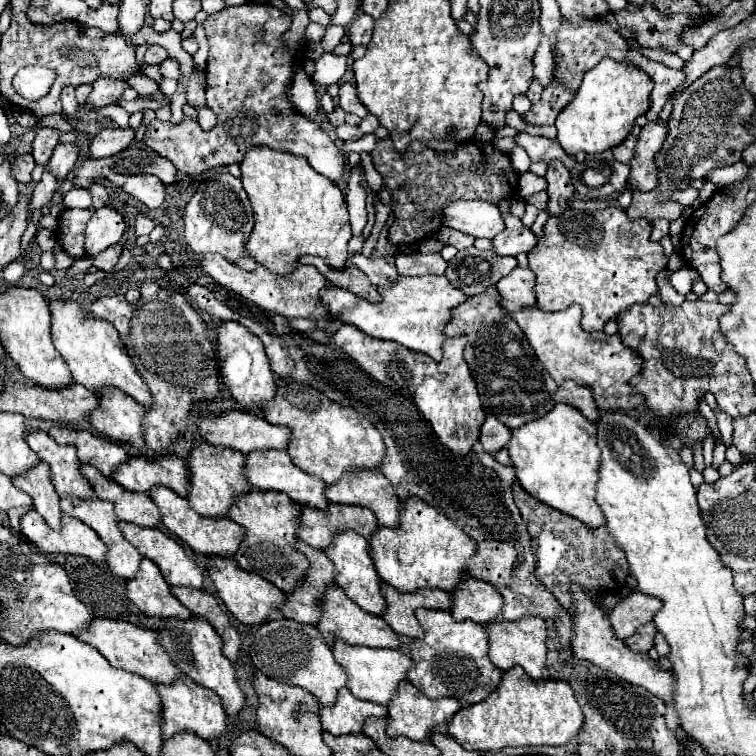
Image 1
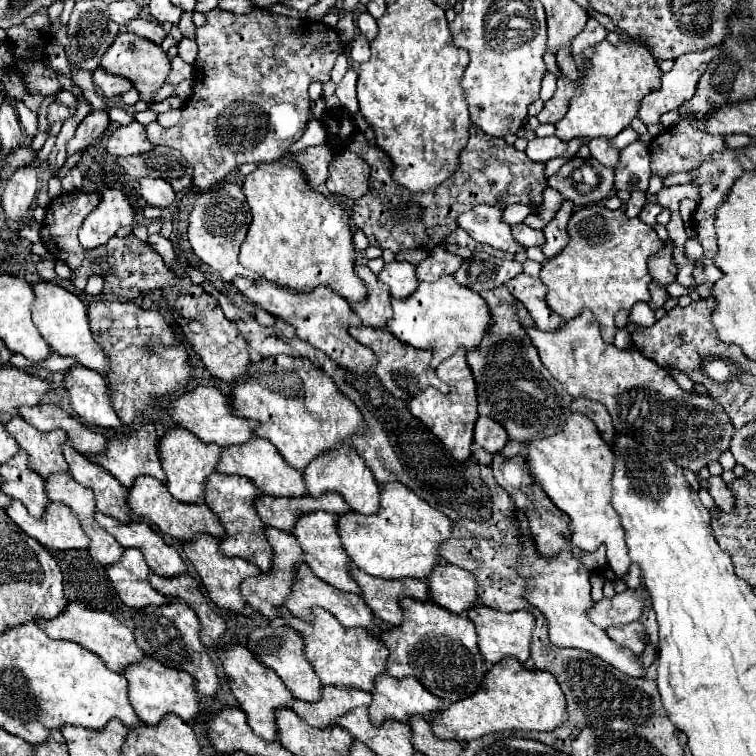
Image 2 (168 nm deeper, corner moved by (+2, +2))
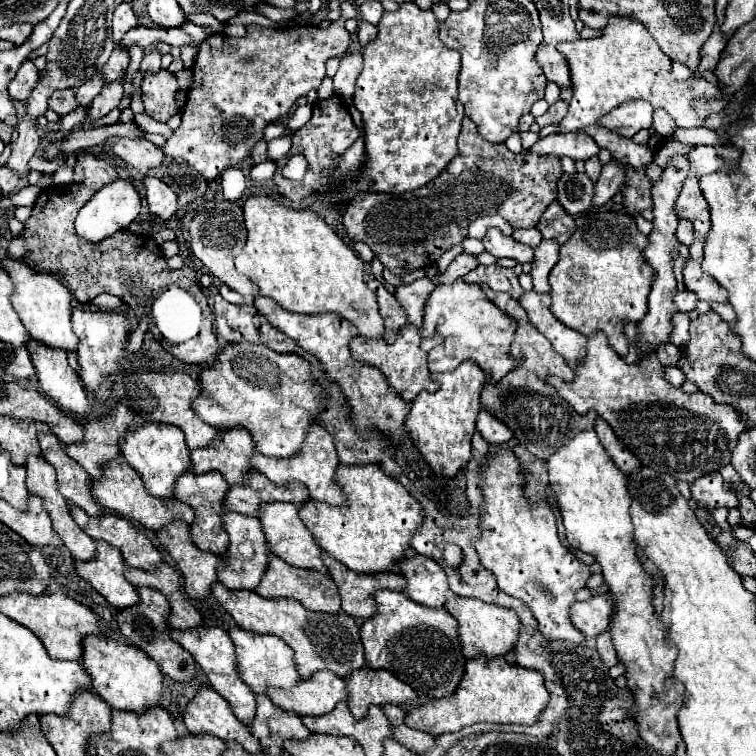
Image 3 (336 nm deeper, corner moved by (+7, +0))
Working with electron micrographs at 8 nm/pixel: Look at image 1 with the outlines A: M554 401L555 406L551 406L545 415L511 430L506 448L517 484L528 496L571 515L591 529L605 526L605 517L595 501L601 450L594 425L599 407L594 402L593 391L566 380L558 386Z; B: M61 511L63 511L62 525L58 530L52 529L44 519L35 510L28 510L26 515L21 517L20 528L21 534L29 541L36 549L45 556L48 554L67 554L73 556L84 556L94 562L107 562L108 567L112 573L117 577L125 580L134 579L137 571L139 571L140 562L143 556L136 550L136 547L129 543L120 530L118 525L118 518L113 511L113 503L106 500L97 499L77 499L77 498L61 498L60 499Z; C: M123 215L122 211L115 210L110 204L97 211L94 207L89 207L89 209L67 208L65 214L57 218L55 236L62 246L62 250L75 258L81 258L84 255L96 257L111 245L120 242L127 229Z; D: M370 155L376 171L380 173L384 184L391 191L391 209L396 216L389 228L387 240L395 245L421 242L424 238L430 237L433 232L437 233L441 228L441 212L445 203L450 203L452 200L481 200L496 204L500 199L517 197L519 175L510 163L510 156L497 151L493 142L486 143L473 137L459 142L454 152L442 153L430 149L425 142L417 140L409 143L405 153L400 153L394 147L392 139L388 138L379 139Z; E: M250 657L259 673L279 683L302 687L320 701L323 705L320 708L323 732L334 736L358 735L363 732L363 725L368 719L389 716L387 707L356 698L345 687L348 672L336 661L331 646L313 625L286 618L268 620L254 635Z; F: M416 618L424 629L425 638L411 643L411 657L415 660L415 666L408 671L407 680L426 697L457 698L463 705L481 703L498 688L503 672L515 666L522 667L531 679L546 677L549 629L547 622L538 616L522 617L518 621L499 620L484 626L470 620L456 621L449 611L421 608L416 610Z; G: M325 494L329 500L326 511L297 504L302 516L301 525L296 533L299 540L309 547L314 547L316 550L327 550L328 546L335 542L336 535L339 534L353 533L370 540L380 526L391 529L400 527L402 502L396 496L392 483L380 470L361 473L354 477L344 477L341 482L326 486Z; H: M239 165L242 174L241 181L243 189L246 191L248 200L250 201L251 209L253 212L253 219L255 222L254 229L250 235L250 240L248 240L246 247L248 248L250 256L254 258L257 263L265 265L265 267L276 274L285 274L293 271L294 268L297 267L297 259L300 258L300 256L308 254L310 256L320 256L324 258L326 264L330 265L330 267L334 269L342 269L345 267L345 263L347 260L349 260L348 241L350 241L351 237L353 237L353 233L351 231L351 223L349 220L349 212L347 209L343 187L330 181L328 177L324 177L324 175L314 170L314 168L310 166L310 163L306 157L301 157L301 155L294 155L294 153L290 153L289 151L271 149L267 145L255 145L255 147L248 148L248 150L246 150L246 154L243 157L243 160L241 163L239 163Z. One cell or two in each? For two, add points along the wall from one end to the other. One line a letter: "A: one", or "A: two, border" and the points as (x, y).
A: two, border (555, 403), (565, 402), (571, 404), (593, 422)
B: two, border (63, 514), (78, 518), (95, 532), (107, 548), (105, 555), (107, 561)
C: two, border (95, 210), (84, 225), (83, 252), (85, 254)
D: one
E: two, border (344, 687), (337, 692), (334, 704), (323, 706)
F: two, border (485, 625), (488, 636), (487, 656), (495, 666), (503, 671)
G: two, border (329, 502), (357, 504), (366, 507), (381, 525)
H: one

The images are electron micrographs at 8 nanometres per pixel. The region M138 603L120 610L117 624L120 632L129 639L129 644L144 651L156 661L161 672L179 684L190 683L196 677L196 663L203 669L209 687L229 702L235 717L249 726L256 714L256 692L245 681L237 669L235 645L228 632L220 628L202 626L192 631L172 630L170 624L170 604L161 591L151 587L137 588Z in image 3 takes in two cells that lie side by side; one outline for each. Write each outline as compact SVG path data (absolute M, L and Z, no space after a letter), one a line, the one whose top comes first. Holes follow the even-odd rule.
M139 587L137 591L140 598L138 603L120 610L117 614L120 632L129 639L130 645L144 651L150 659L156 661L166 678L177 681L179 684L190 683L196 677L196 662L193 656L172 637L169 600L161 594L161 591L151 587Z
M202 626L192 631L172 630L172 637L174 641L177 641L183 649L186 649L193 656L195 662L203 669L209 687L229 702L235 717L241 723L249 726L256 714L256 692L241 679L241 674L237 669L235 645L228 632L220 628Z

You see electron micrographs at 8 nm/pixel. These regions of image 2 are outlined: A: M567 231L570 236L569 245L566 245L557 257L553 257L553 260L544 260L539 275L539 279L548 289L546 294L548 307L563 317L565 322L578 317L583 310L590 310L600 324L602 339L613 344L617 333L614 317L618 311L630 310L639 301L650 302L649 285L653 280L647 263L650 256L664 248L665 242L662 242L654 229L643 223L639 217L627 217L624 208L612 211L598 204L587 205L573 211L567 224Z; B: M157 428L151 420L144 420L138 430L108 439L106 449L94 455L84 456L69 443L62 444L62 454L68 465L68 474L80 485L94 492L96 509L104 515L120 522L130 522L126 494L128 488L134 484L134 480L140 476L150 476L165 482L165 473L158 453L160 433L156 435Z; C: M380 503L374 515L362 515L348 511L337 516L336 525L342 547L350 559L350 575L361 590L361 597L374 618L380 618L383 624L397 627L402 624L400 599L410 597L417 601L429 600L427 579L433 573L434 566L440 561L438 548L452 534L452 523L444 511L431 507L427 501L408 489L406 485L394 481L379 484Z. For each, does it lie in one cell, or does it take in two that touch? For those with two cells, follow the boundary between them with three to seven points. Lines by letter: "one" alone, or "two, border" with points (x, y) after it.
A: one
B: two, border (87, 456), (90, 460), (100, 464), (127, 488)
C: two, border (351, 564), (354, 563), (372, 576), (381, 578), (394, 579), (410, 576), (426, 580)

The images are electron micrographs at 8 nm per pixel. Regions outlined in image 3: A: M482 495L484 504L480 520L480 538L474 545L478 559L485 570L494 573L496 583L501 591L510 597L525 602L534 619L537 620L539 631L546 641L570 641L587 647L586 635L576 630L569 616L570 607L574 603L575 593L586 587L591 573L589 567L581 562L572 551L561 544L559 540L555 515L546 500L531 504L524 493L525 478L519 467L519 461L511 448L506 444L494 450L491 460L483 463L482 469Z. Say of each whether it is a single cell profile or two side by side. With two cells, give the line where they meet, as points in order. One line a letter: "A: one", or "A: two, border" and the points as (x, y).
A: one

